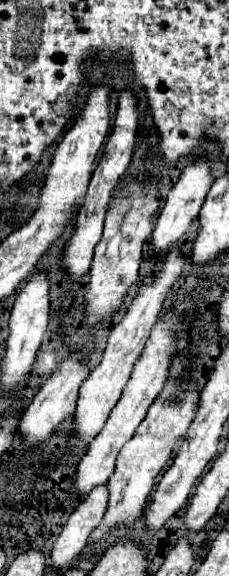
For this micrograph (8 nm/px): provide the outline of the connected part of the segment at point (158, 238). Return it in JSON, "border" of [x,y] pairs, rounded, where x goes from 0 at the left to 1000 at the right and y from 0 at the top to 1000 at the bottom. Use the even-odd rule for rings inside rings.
{"border":[[[869,276],[869,280],[852,280],[852,283],[834,283],[834,286],[817,286],[817,290],[799,293],[782,314],[773,314],[773,318],[755,321],[755,328],[738,332],[729,352],[721,352],[721,359],[703,363],[703,373],[694,373],[686,391],[677,391],[677,398],[668,398],[668,443],[677,443],[677,446],[729,446],[738,432],[764,429],[764,425],[808,411],[817,398],[834,394],[834,387],[843,387],[843,384],[860,380],[860,373],[869,373],[869,363],[878,363],[878,356],[886,356],[886,345],[895,345],[895,339],[904,339],[904,332],[913,332],[913,325],[921,325],[921,318],[930,318],[930,304],[921,304],[921,297],[913,297],[913,283],[904,283],[904,280]]]}

